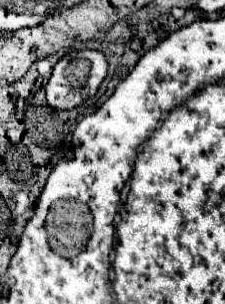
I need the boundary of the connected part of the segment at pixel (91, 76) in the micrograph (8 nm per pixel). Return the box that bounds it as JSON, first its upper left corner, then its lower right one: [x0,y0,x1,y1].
[45,49,107,111]

